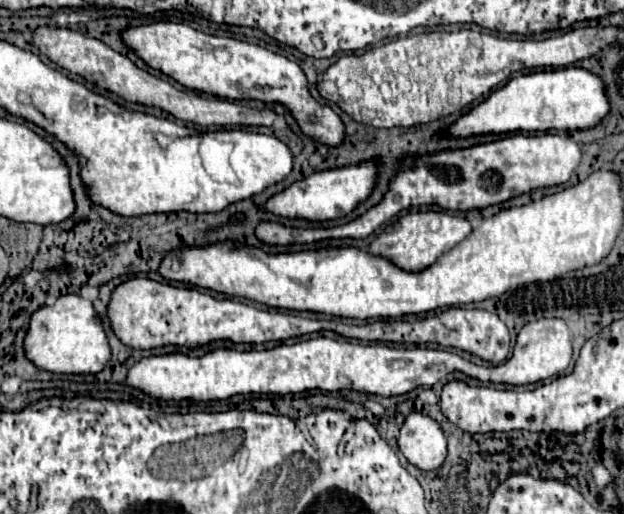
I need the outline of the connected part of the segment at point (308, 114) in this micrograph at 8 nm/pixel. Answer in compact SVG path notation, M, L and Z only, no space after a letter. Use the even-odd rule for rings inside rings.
M151 23L123 31L123 39L135 53L153 69L173 77L187 89L203 91L221 99L253 99L263 103L281 103L299 123L303 135L315 139L319 145L339 147L345 139L345 125L329 105L321 105L311 97L303 69L265 47L237 41L231 37L215 37L197 31L183 23Z

